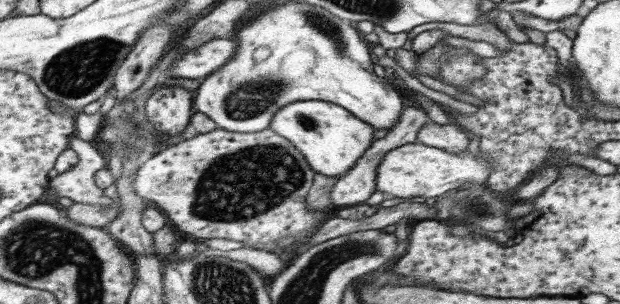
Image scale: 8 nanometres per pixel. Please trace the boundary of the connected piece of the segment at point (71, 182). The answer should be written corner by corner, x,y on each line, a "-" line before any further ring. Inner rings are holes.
78,135
71,137
70,147
78,152
80,162
67,173
61,173
57,180
52,179
52,188
59,192
60,197
68,197
77,203
114,203
114,194
101,189
95,179
96,173
107,167
107,155
97,150
95,143
83,141

